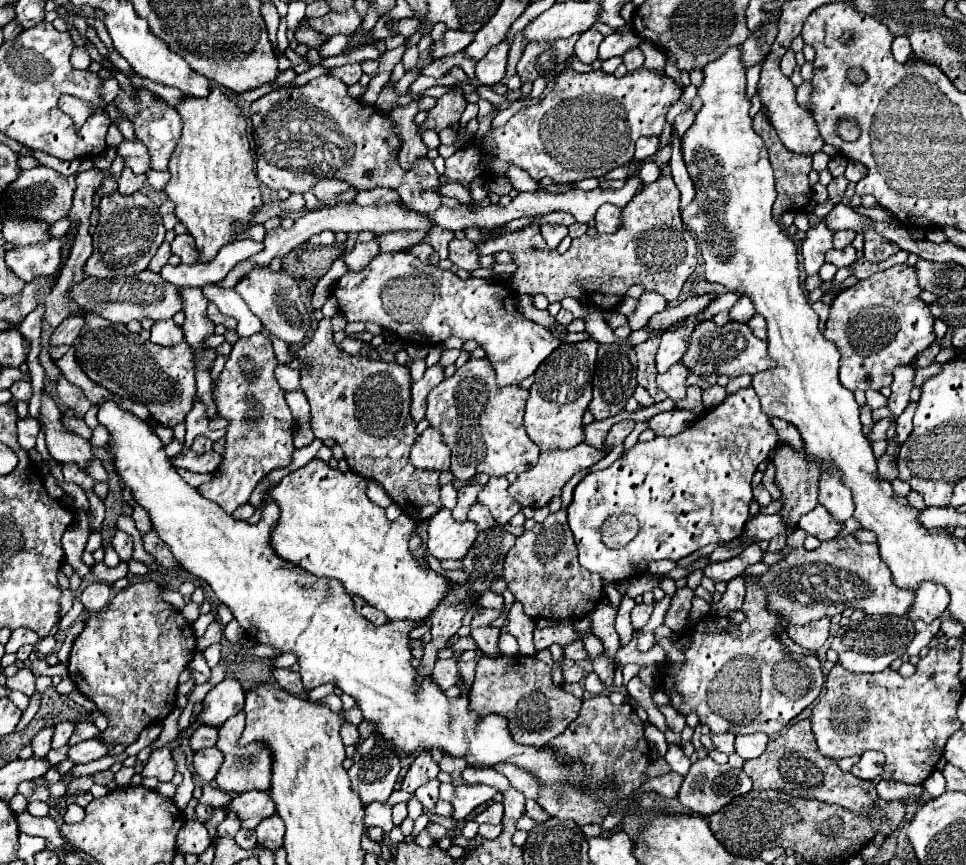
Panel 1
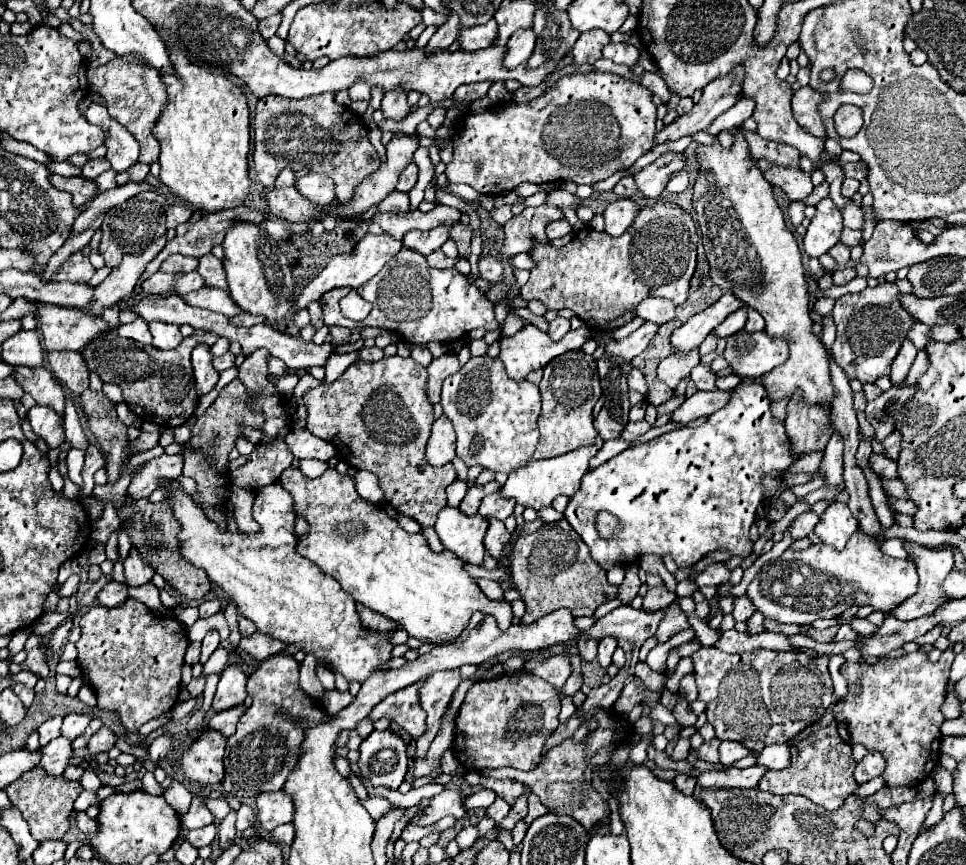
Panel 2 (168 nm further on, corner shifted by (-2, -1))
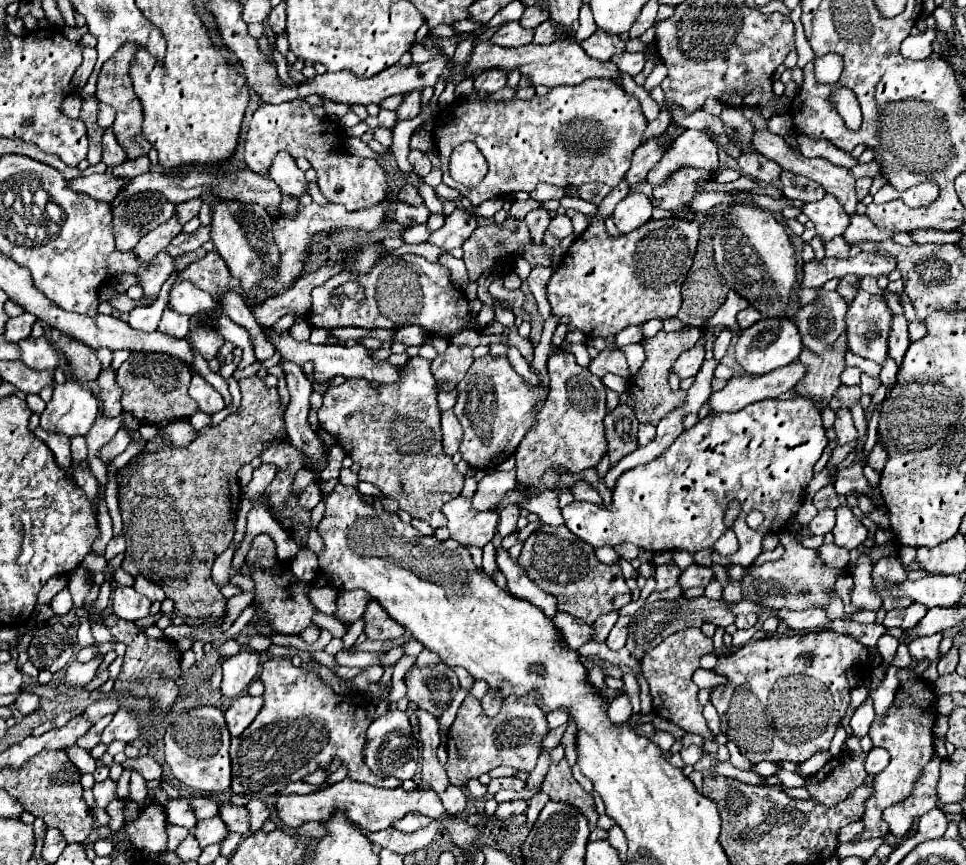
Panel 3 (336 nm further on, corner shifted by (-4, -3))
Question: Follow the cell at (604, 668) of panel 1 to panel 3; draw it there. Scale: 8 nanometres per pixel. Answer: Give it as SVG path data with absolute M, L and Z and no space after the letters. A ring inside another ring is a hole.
M620 616L618 622L614 624L610 636L606 638L606 644L610 650L620 650L626 644L626 636L628 636L628 624L630 624L632 616Z

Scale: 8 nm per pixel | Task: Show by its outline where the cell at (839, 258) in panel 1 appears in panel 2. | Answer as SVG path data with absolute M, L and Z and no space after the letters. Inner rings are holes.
M838 242L836 246L832 246L828 254L830 254L838 264L842 264L842 266L850 260L850 248L848 248L848 246L844 246L844 244L840 244L840 242Z

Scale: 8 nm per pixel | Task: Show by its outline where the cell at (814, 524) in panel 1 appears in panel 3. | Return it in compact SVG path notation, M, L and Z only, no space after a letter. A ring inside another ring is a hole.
M848 506L836 508L836 526L832 532L834 532L834 544L848 550L858 548L868 538L866 526L852 514Z

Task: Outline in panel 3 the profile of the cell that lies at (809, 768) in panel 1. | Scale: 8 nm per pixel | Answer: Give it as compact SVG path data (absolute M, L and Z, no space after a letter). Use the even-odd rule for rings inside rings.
M840 754L838 758L832 758L818 770L814 776L810 776L806 782L806 790L812 794L814 802L820 802L824 806L836 806L838 802L846 800L856 786L862 786L868 772L864 770L864 754Z

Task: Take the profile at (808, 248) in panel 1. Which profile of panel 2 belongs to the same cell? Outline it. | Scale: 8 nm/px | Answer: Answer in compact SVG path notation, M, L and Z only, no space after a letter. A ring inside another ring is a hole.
M826 196L824 200L818 202L816 206L816 216L812 218L808 232L804 236L804 252L810 258L820 258L822 254L826 254L840 238L842 232L842 214L840 210L834 206L832 198Z

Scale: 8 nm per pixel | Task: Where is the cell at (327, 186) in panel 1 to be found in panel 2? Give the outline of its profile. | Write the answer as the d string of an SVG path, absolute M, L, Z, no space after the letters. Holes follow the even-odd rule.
M306 174L298 178L298 190L320 204L330 204L334 200L334 182L322 174Z

